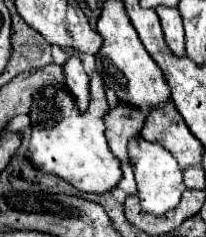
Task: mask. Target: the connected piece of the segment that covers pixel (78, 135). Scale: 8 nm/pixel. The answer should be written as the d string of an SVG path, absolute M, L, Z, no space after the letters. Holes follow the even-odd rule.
M67 51L69 59L63 65L67 75L67 91L65 87L47 87L41 97L35 97L35 107L31 107L31 143L29 143L29 159L35 167L45 173L57 175L63 181L75 185L85 193L107 193L121 181L121 163L111 155L111 149L105 139L105 123L103 115L109 111L105 97L105 83L101 75L91 79L89 93L89 77L83 71L81 59L77 51ZM71 95L75 99L71 99ZM77 103L77 107L75 107ZM87 111L87 113L81 113Z

